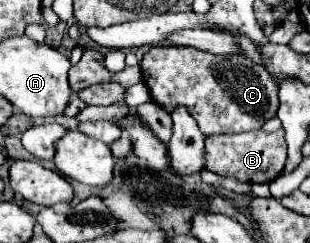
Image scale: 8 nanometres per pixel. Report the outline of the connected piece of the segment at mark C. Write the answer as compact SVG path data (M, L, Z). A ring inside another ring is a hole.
M160 45L146 51L140 69L152 101L168 113L180 105L186 107L206 137L256 131L264 119L274 117L278 83L262 69L262 65L246 61L244 57L214 55L186 45Z

